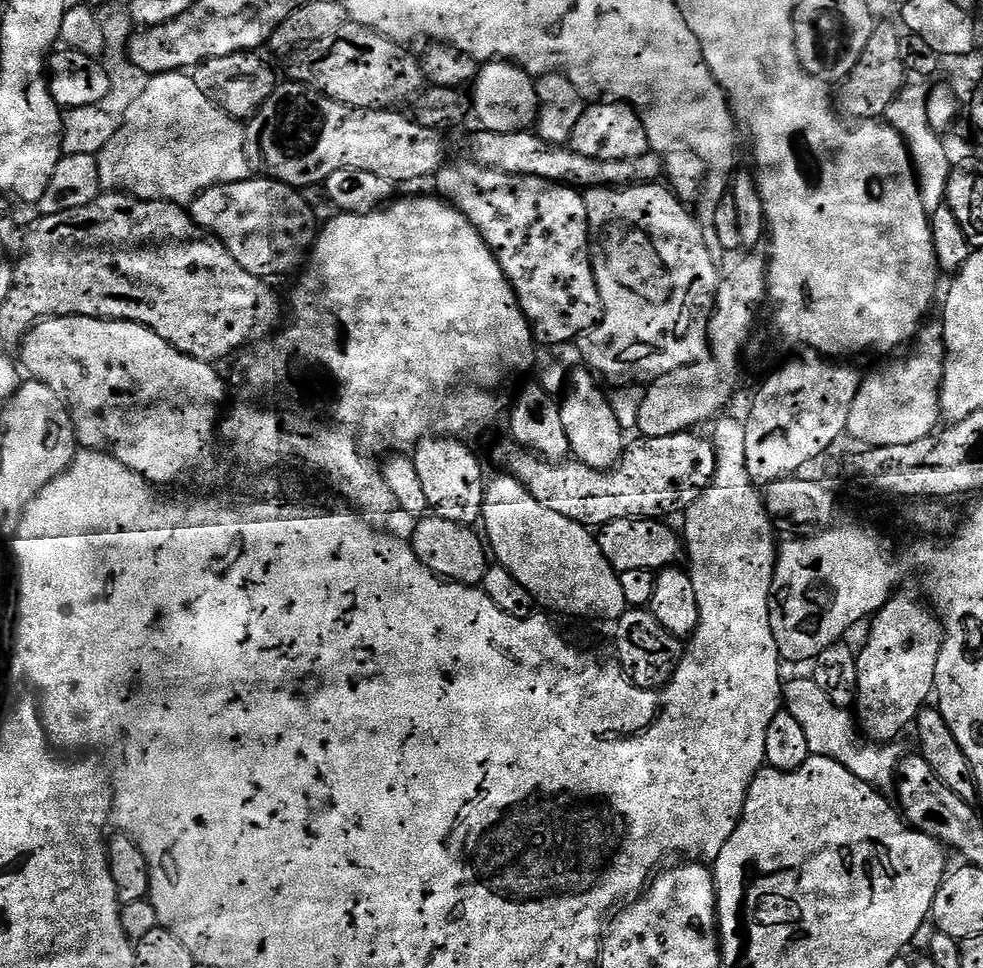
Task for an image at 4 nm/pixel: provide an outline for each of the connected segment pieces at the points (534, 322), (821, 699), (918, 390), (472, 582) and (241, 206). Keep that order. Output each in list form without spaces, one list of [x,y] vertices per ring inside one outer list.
[[[471,158],[465,160],[456,160],[445,163],[440,171],[434,177],[436,183],[435,191],[453,208],[457,208],[460,213],[465,216],[478,230],[478,234],[486,242],[488,249],[492,251],[500,261],[502,270],[506,274],[506,278],[510,282],[510,286],[516,295],[516,302],[524,312],[524,317],[528,319],[528,324],[532,327],[532,335],[537,345],[544,344],[568,344],[571,340],[579,341],[581,337],[592,331],[600,322],[601,315],[604,311],[600,295],[598,294],[598,286],[594,282],[594,274],[592,273],[592,259],[588,253],[588,219],[586,218],[586,206],[584,205],[583,195],[575,188],[567,188],[561,184],[550,182],[546,178],[534,178],[533,176],[511,176],[505,172],[499,172],[493,168],[483,168],[481,164],[477,164]]]
[[[810,678],[787,681],[784,684],[782,704],[801,724],[802,730],[806,733],[806,746],[811,755],[825,756],[846,766],[850,774],[862,778],[862,782],[866,782],[872,788],[880,789],[885,794],[893,791],[896,769],[900,767],[902,759],[899,743],[874,744],[862,738],[853,713],[834,706],[834,702],[826,698],[826,690],[822,690],[822,686],[818,686]]]
[[[931,322],[925,323],[921,327],[920,333],[916,335],[914,343],[911,345],[909,354],[905,360],[900,360],[897,364],[889,366],[885,372],[880,372],[877,376],[872,376],[861,383],[858,394],[854,398],[854,406],[850,406],[850,422],[848,423],[847,435],[853,436],[857,440],[857,445],[867,446],[870,448],[881,448],[882,446],[906,446],[910,442],[918,442],[918,438],[926,438],[927,436],[933,435],[937,431],[938,425],[941,423],[942,417],[940,414],[940,387],[942,386],[942,370],[944,369],[944,329],[939,323],[931,324]]]
[[[431,514],[415,521],[416,529],[410,535],[410,543],[414,554],[435,576],[454,584],[469,586],[483,585],[484,575],[490,563],[490,552],[475,527],[458,522],[446,522],[446,518],[438,518]]]
[[[249,178],[207,188],[192,201],[190,215],[198,227],[223,242],[242,270],[261,278],[284,276],[307,261],[318,235],[318,217],[304,196],[281,180]]]

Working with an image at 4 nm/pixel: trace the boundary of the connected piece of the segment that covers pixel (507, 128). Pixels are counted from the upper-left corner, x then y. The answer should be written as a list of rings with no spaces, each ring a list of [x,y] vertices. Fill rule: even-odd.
[[[489,60],[479,69],[470,85],[470,112],[485,132],[522,132],[536,123],[536,112],[540,109],[536,97],[536,82],[523,68],[510,60]]]

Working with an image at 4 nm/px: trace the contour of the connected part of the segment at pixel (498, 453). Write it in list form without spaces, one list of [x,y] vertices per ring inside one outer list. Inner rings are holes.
[[[689,430],[687,432],[679,432],[678,434],[666,434],[665,436],[645,436],[643,438],[636,438],[636,441],[629,443],[625,447],[623,456],[620,457],[620,461],[614,465],[611,470],[605,470],[599,472],[594,470],[590,466],[581,464],[579,460],[575,458],[565,459],[563,462],[553,462],[545,460],[536,455],[535,452],[529,452],[528,449],[523,448],[521,444],[515,442],[507,442],[508,444],[500,444],[492,452],[492,460],[497,464],[501,473],[513,476],[517,482],[523,488],[532,495],[532,497],[538,502],[542,502],[542,506],[546,506],[546,510],[554,510],[554,514],[562,514],[566,518],[570,518],[574,522],[583,524],[585,528],[589,530],[599,530],[604,527],[605,524],[614,522],[615,520],[658,520],[663,521],[665,518],[672,518],[668,516],[679,517],[681,514],[688,511],[689,506],[694,502],[698,502],[698,498],[704,491],[712,484],[712,480],[716,477],[716,451],[712,445],[711,439],[705,438],[704,440],[700,436],[695,436],[695,431]]]

